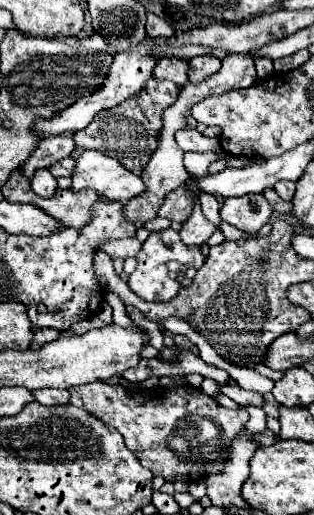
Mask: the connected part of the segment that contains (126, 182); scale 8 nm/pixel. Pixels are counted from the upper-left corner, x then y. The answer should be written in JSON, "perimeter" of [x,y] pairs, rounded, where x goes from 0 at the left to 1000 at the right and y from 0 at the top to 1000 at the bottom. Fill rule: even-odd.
{"perimeter":[[[264,293],[239,317],[232,367],[296,367],[354,390],[404,394],[462,371],[462,355],[373,309],[322,293]]]}

